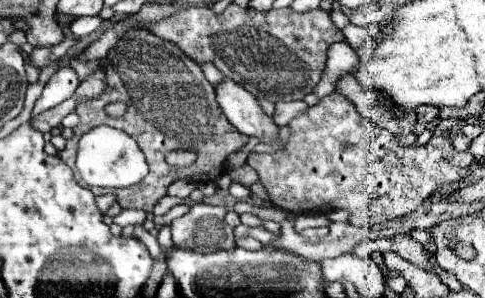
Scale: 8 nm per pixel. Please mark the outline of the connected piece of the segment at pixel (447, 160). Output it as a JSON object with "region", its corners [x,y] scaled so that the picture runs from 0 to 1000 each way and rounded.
{"region":[[[682,312],[658,332],[662,359],[637,359],[633,372],[616,379],[608,399],[596,406],[596,473],[592,493],[575,513],[546,520],[546,513],[518,513],[509,547],[534,581],[534,607],[551,628],[559,681],[579,695],[584,708],[600,715],[670,715],[682,701],[715,701],[724,708],[724,748],[740,762],[765,762],[814,728],[835,728],[852,715],[889,648],[893,634],[946,607],[967,581],[967,534],[955,534],[951,554],[934,547],[938,493],[918,460],[889,460],[889,473],[872,493],[847,487],[831,493],[823,473],[794,440],[790,426],[753,399],[736,359],[699,312]]]}

